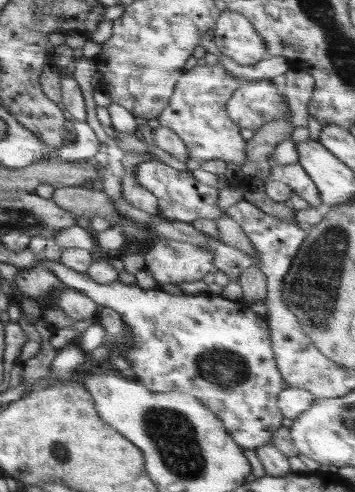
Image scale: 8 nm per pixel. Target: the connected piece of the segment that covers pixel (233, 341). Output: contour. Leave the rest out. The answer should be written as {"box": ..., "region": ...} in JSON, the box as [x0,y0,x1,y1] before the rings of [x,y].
{"box":[41,256,289,450],"region":[[[44,256],[41,262],[55,274],[63,284],[89,296],[100,307],[116,310],[131,332],[131,345],[125,352],[134,379],[152,392],[178,390],[191,394],[211,410],[242,448],[255,450],[260,445],[270,445],[274,431],[282,426],[283,414],[277,405],[277,396],[289,384],[282,379],[271,345],[269,326],[266,320],[248,307],[244,300],[230,300],[222,295],[203,293],[200,295],[174,295],[161,289],[145,290],[137,284],[128,285],[116,279],[110,284],[100,284],[87,273],[81,273]]]}

